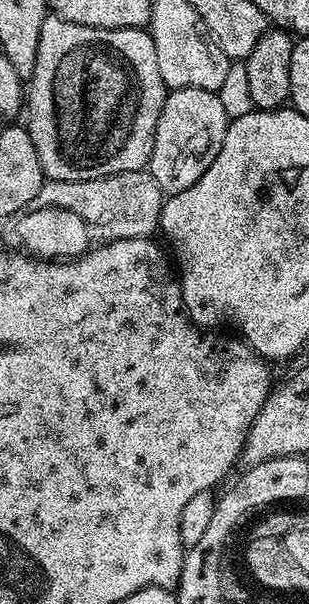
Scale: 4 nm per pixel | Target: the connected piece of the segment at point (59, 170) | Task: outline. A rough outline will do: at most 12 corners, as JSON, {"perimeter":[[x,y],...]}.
{"perimeter":[[48,16],[26,127],[49,181],[146,170],[149,29]]}

